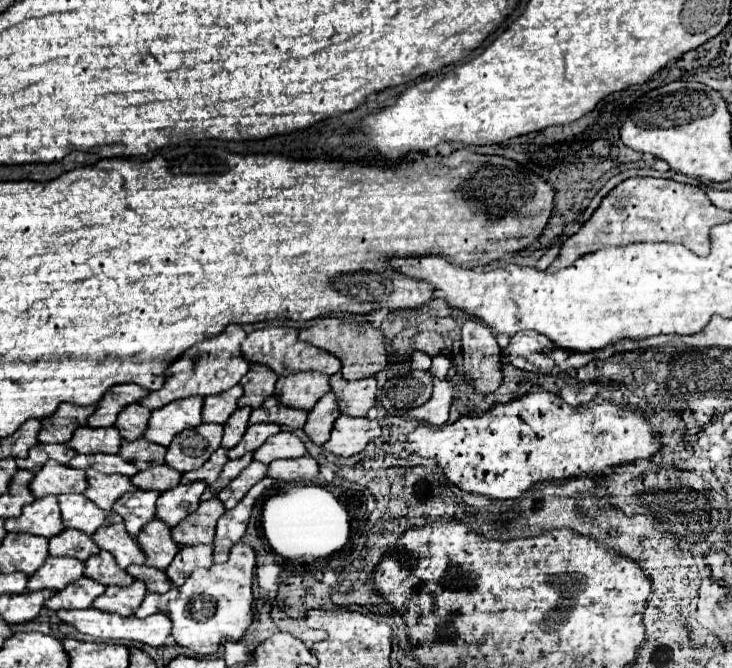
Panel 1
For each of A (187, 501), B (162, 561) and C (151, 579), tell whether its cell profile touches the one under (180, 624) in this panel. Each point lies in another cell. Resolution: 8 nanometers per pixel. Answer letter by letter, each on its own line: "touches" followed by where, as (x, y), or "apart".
A: apart
B: apart
C: touches (161, 593)

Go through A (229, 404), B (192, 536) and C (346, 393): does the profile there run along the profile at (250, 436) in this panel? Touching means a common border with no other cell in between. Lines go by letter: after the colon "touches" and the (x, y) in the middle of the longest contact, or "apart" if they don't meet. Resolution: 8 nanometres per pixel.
A: apart
B: apart
C: apart

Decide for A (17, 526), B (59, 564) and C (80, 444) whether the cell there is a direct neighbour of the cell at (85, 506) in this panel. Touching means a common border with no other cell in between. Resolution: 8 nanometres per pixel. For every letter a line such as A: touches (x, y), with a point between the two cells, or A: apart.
A: touches (59, 511)
B: apart
C: apart

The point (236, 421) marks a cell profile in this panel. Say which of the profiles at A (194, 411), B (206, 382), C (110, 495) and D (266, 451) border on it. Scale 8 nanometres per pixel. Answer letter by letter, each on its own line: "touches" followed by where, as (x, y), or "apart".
A: apart
B: apart
C: apart
D: apart

